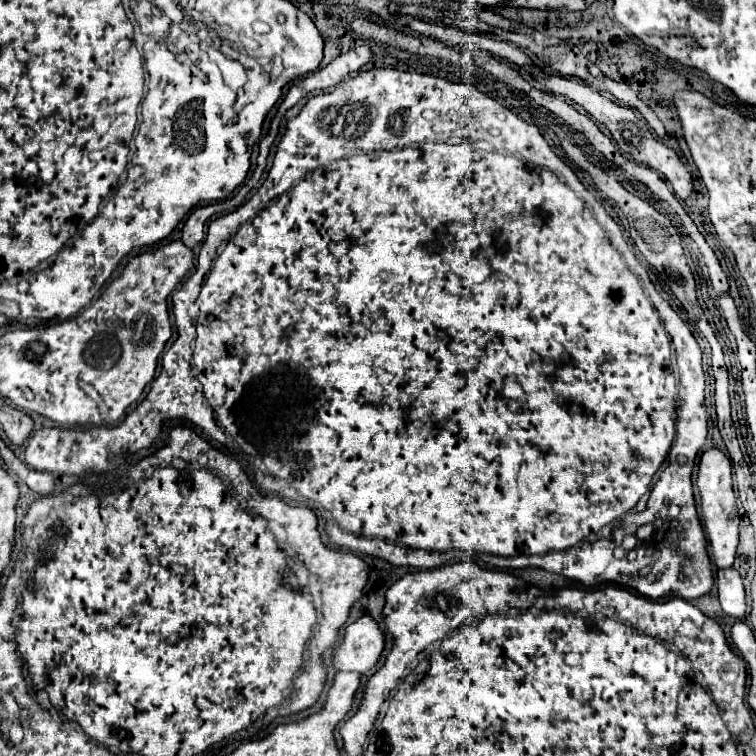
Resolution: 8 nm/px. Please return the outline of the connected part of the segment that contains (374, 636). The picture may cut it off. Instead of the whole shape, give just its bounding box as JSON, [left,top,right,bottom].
[333,616,383,672]

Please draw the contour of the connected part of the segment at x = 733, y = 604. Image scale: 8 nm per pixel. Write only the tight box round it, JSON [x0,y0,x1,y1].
[717,568,747,620]

